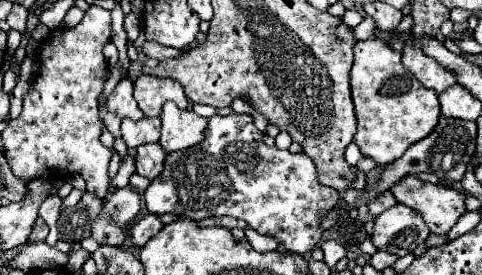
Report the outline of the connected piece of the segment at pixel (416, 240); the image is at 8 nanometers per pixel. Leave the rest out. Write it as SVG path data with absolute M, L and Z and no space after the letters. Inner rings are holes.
M396 204L394 208L382 212L374 220L372 242L378 250L386 250L396 256L406 256L414 252L430 234L422 216L408 206Z

